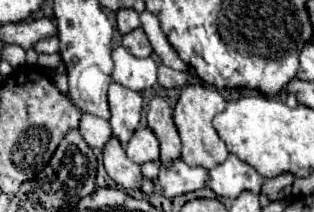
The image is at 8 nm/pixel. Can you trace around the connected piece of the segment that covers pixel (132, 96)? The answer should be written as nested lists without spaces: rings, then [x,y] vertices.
[[[110,84],[108,90],[108,104],[110,104],[110,128],[114,132],[114,136],[120,140],[122,146],[128,144],[130,136],[134,134],[134,130],[140,124],[140,116],[142,116],[142,96],[140,92],[128,90],[120,84]]]

